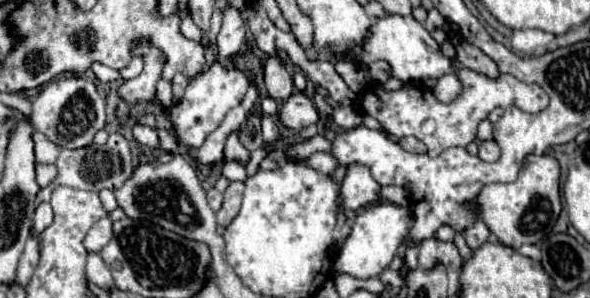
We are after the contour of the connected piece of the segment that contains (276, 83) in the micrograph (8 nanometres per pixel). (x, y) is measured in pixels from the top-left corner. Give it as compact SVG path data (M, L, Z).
M270 57L266 61L266 65L264 65L264 81L266 81L266 89L268 89L270 97L276 99L276 101L286 101L294 91L292 77L282 67L278 57Z

